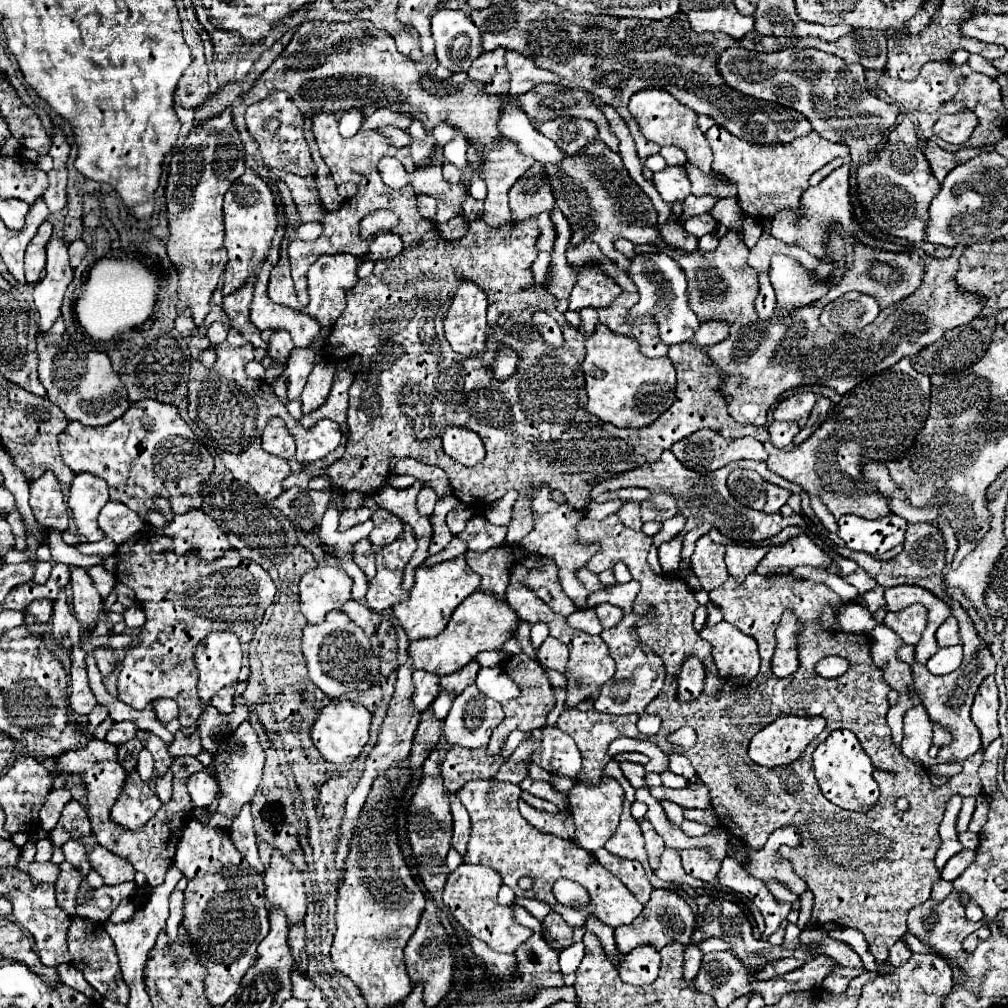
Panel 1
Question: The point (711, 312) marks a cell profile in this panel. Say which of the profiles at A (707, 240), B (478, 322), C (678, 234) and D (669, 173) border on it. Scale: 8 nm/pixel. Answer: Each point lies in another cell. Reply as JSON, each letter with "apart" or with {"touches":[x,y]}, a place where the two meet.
{"A":{"touches":[712,250]},"B":{"touches":[695,346]},"C":{"touches":[683,225]},"D":{"touches":[689,182]}}

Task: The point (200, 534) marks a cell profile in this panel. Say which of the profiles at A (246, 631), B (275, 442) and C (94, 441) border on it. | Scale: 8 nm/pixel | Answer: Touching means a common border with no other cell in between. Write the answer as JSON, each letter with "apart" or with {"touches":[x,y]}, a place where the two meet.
{"A":{"touches":[199,555]},"B":"apart","C":{"touches":[187,511]}}

